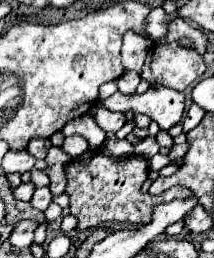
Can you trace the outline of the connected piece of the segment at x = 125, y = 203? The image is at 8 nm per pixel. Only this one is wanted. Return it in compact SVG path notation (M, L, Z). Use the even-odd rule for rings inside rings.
M103 150L93 152L87 164L69 164L65 166L67 188L65 192L71 196L71 214L79 220L77 230L97 228L103 222L129 222L129 224L149 224L153 210L157 204L165 204L171 200L183 200L193 196L189 188L171 188L163 196L141 194L141 184L147 180L149 166L145 158L129 156L129 158L113 158Z

